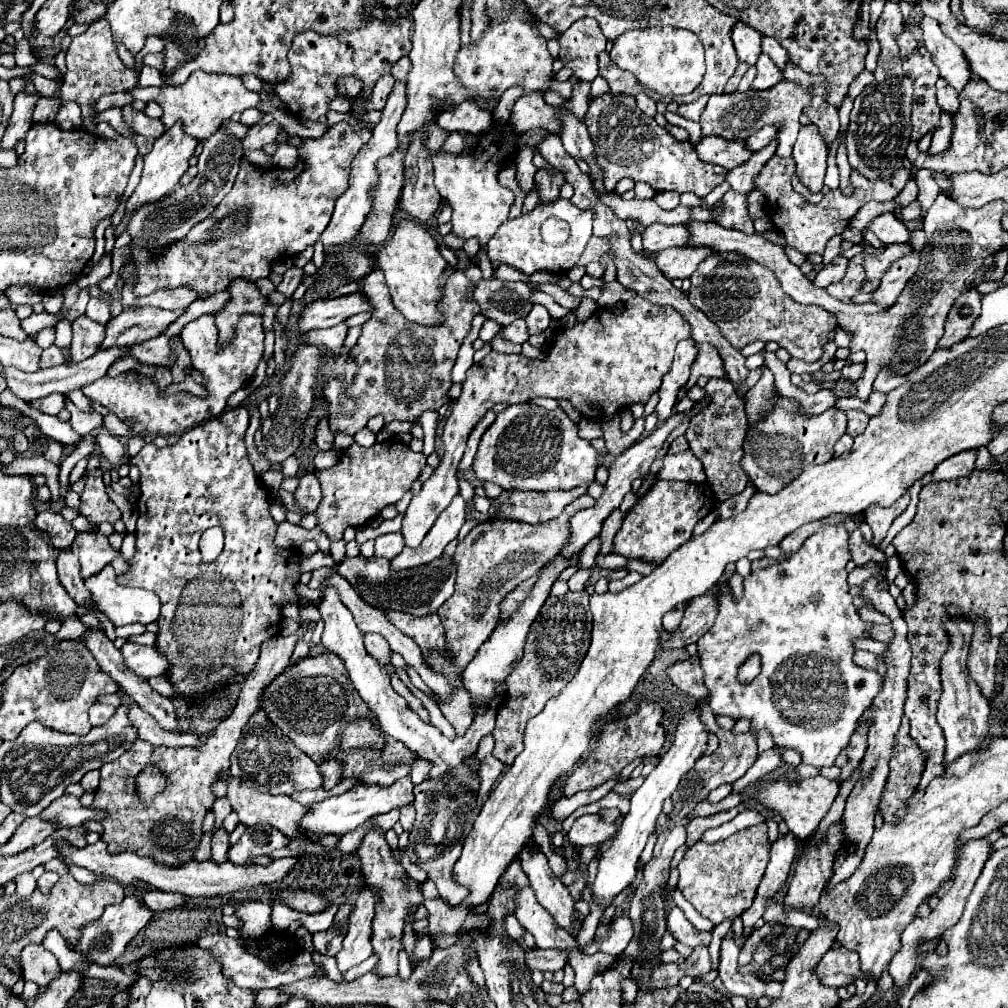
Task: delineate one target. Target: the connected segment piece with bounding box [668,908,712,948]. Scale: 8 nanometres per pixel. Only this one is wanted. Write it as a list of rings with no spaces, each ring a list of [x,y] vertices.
[[[672,908],[668,914],[668,932],[682,944],[696,948],[696,946],[708,946],[710,944],[710,932],[698,932],[684,916],[680,908]]]

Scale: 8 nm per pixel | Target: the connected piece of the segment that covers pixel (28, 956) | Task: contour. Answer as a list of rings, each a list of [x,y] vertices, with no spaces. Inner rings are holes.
[[[28,944],[28,948],[22,952],[24,978],[34,978],[34,982],[42,988],[52,976],[56,976],[56,968],[60,968],[56,956],[42,944]]]

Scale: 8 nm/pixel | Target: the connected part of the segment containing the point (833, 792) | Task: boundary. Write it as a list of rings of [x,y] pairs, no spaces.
[[[824,776],[804,778],[804,782],[798,782],[798,780],[788,782],[786,778],[772,778],[772,780],[764,780],[762,784],[758,784],[754,792],[754,800],[762,808],[774,810],[776,814],[780,814],[782,820],[788,824],[790,832],[796,834],[800,840],[806,840],[818,828],[820,820],[826,816],[836,796],[838,796],[838,784]]]

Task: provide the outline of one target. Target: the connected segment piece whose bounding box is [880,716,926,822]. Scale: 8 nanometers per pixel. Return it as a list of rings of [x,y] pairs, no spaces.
[[[902,716],[902,724],[896,732],[894,752],[890,756],[890,774],[884,786],[884,794],[880,798],[880,812],[884,822],[896,820],[896,816],[904,816],[904,802],[916,790],[920,776],[926,768],[926,756],[920,752],[918,744],[908,734],[910,724],[908,718]]]

